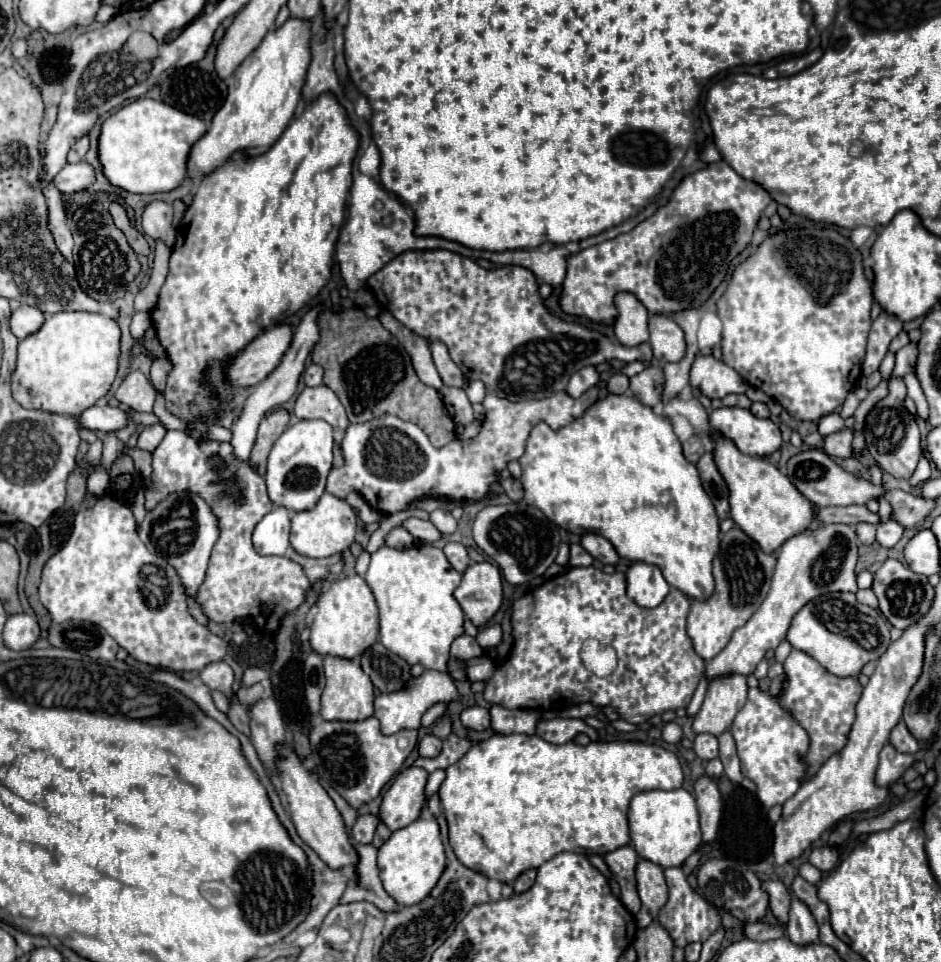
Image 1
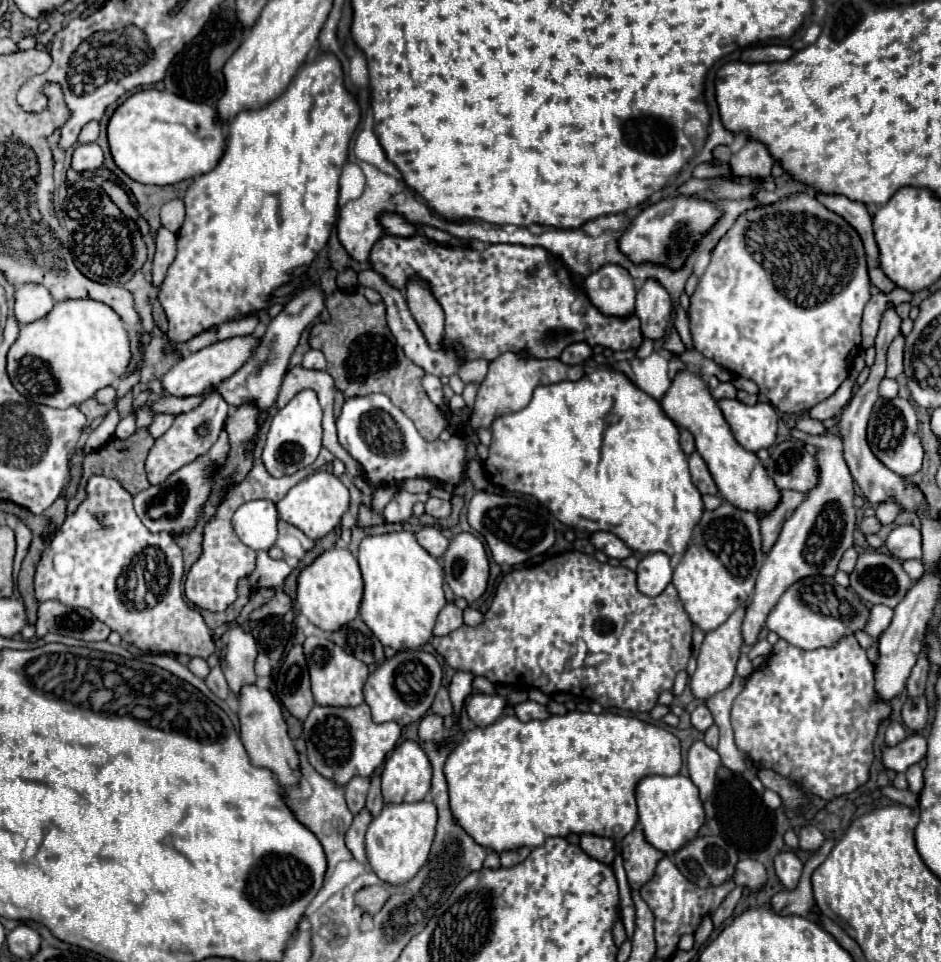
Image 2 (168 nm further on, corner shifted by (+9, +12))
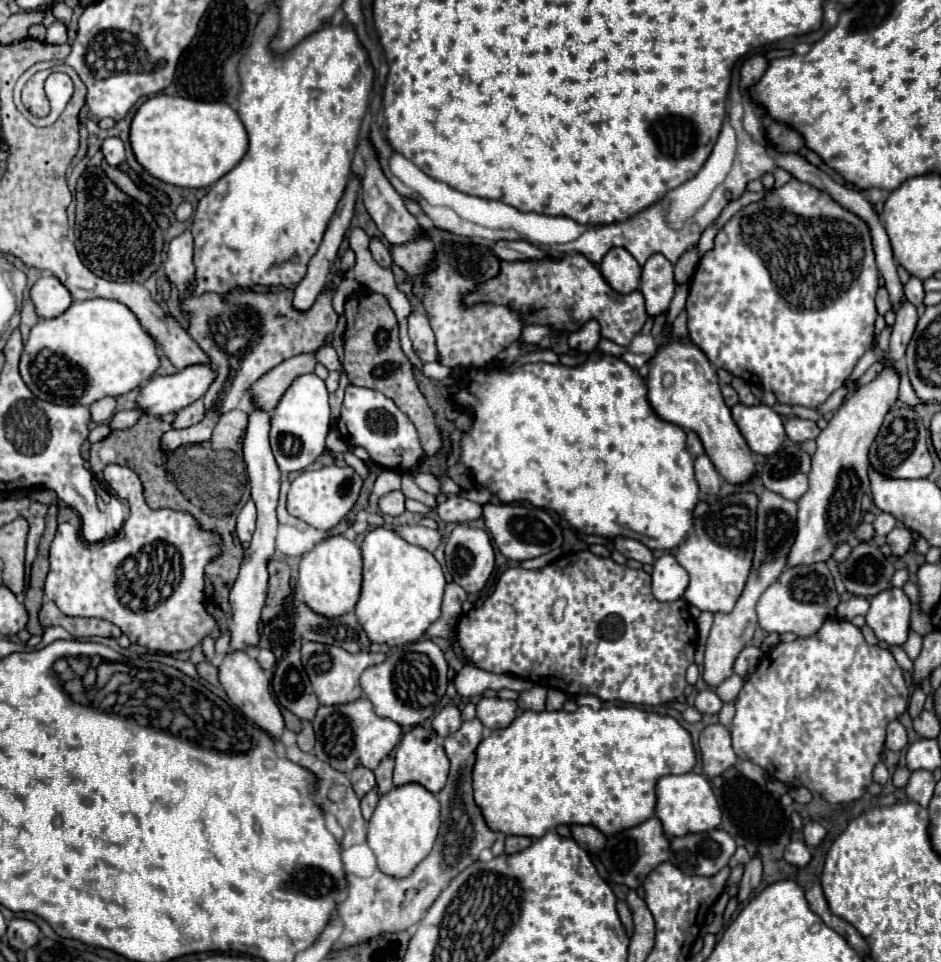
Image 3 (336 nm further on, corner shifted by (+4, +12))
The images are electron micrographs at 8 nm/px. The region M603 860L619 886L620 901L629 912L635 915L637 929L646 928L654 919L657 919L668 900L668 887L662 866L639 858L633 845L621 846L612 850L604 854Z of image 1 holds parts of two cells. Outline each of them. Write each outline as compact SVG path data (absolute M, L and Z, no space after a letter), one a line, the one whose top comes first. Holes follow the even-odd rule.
M633 845L621 846L604 854L603 860L610 873L612 873L617 886L619 886L620 901L633 915L638 914L641 900L637 892L635 877L639 860L636 849L633 848Z
M639 858L635 871L641 907L635 915L637 929L646 928L657 919L668 900L668 887L662 866Z

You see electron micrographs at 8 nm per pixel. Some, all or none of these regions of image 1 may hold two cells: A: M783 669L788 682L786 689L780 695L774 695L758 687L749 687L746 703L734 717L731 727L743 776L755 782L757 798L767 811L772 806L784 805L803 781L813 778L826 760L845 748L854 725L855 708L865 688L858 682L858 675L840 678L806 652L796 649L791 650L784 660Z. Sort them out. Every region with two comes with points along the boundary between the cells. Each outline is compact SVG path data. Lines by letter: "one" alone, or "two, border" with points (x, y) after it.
A: two, border (780, 695), (778, 703), (807, 735), (807, 749), (800, 759), (805, 766), (803, 780)

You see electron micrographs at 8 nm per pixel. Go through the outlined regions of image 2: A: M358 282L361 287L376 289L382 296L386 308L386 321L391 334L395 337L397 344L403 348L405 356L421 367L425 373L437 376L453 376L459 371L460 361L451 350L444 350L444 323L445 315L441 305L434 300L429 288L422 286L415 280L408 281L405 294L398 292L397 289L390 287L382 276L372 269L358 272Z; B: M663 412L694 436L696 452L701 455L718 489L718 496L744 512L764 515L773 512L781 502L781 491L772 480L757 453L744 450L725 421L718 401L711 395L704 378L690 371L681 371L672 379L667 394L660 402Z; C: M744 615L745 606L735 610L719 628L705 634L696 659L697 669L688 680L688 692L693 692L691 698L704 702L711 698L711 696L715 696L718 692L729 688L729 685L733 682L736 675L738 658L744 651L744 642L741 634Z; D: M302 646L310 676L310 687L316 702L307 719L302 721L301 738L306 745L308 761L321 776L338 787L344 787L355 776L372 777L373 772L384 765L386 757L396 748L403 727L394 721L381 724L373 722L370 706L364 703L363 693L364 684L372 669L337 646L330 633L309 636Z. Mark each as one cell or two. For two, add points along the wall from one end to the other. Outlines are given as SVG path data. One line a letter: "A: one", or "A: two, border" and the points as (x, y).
A: two, border (404, 294), (408, 310), (426, 343), (433, 350), (443, 349)
B: one
C: one
D: two, border (363, 703), (353, 706), (316, 705)

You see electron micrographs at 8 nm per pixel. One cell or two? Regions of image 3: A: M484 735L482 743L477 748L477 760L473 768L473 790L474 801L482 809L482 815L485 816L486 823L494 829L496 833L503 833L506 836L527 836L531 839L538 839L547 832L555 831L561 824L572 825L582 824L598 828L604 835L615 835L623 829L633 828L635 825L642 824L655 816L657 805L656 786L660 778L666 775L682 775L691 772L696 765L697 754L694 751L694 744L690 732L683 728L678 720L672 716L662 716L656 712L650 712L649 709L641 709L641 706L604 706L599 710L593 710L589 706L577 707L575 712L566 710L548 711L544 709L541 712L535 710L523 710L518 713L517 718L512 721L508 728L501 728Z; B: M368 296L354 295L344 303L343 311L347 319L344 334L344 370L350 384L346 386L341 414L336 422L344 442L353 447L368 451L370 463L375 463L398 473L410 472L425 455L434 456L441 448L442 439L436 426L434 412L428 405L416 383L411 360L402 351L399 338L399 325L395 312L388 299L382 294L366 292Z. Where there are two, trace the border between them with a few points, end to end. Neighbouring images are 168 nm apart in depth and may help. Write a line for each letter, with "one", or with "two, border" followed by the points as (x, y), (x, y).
A: one
B: two, border (350, 383), (371, 387), (389, 397), (415, 427), (424, 455)

